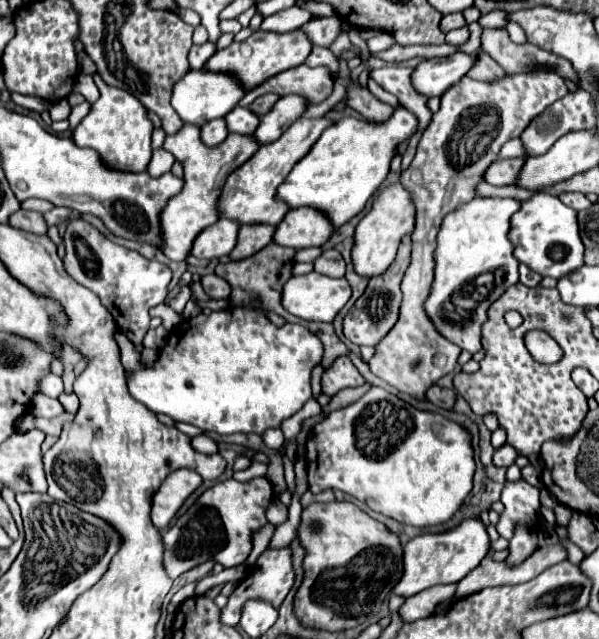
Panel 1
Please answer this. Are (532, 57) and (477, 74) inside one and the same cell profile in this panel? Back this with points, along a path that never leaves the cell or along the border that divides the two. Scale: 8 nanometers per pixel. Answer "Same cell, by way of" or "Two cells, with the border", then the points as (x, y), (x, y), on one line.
Two cells, with the border (480, 49), (483, 49), (484, 53), (490, 56), (490, 59), (495, 60), (505, 70), (506, 75)

